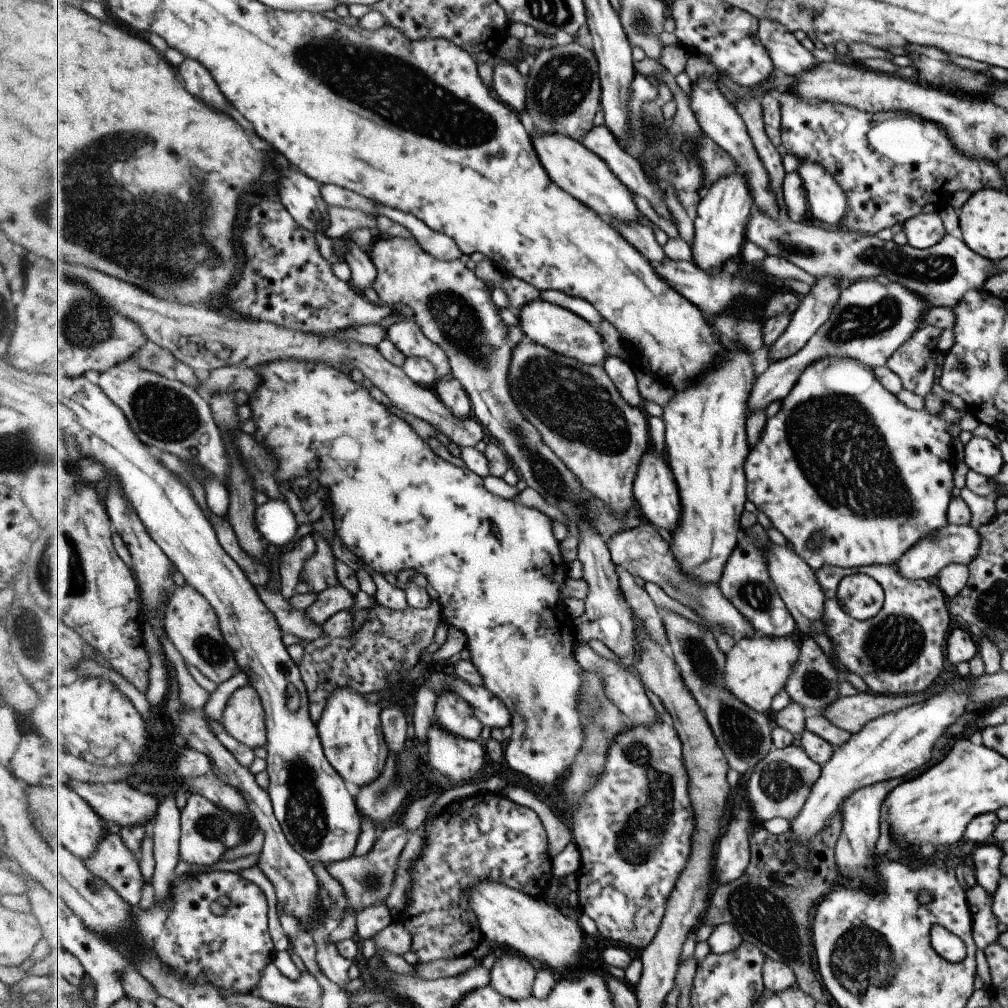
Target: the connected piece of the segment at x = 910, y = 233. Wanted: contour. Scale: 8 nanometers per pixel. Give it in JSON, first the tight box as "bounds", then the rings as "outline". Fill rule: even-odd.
{"bounds":[901,211,945,249],"outline":[[[937,211],[929,214],[917,213],[902,222],[901,226],[906,243],[916,249],[926,249],[937,244],[945,234]]]}

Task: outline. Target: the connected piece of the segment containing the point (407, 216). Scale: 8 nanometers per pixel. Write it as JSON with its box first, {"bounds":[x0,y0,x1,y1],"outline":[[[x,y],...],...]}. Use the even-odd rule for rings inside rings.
{"bounds":[376,203,463,261],"outline":[[[377,203],[376,212],[388,216],[399,224],[405,225],[415,237],[425,252],[444,261],[454,261],[463,256],[460,246],[445,233],[440,233],[429,228],[425,222],[414,214],[400,211],[399,209]]]}

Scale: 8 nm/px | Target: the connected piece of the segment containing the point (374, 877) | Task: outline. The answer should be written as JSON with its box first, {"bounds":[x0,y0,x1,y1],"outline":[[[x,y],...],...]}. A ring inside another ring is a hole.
{"bounds":[324,824,409,944],"outline":[[[402,824],[393,825],[379,833],[377,842],[369,854],[360,857],[353,855],[350,859],[324,864],[331,878],[342,886],[347,900],[342,920],[330,932],[330,938],[335,944],[358,937],[357,917],[362,910],[386,904],[394,887],[401,853],[408,843],[409,836],[405,834],[405,831]]]}

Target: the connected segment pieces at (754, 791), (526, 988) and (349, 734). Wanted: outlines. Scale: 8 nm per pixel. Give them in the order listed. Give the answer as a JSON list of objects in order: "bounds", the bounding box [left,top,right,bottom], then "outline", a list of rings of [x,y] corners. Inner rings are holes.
[{"bounds":[746,746,821,825],"outline":[[[800,746],[774,748],[755,768],[746,785],[747,798],[752,806],[758,824],[764,825],[772,818],[783,817],[795,820],[806,806],[807,799],[814,792],[814,784],[821,774],[821,766]]]},{"bounds":[492,952,538,1001],"outline":[[[506,952],[492,970],[492,981],[497,992],[514,1001],[523,1001],[534,994],[538,965],[517,952]]]},{"bounds":[317,685,390,788],"outline":[[[343,685],[330,696],[322,719],[317,723],[327,758],[347,782],[363,788],[374,783],[386,770],[390,748],[382,727],[382,706],[369,704],[361,693]]]}]

